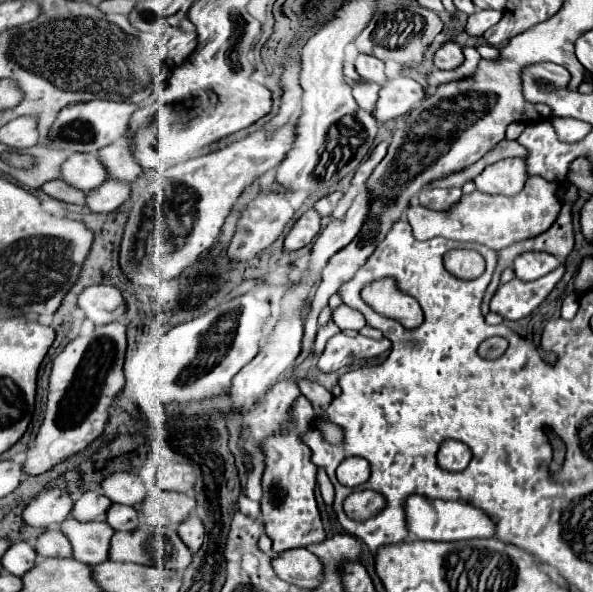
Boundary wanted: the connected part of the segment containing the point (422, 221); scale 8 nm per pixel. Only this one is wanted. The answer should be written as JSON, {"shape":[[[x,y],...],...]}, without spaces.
{"shape":[[[529,177],[523,191],[515,197],[485,195],[481,191],[473,191],[461,195],[459,203],[455,203],[455,207],[449,211],[429,211],[427,207],[411,205],[405,217],[417,241],[445,237],[453,241],[481,243],[493,251],[499,251],[517,241],[537,237],[553,225],[561,209],[561,199],[557,199],[557,187],[557,183],[549,183],[543,177]]]}

